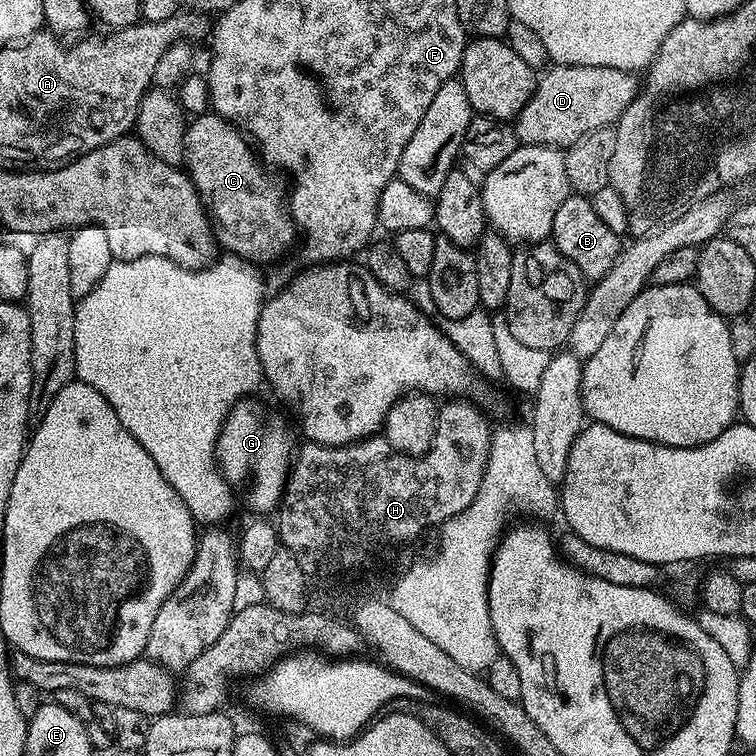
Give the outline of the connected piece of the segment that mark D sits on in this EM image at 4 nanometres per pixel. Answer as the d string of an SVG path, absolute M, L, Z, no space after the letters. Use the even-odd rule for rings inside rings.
M556 64L543 75L537 79L532 97L514 121L516 139L521 145L546 144L567 150L586 134L615 125L626 106L636 100L638 91L638 80L633 73L606 66Z

